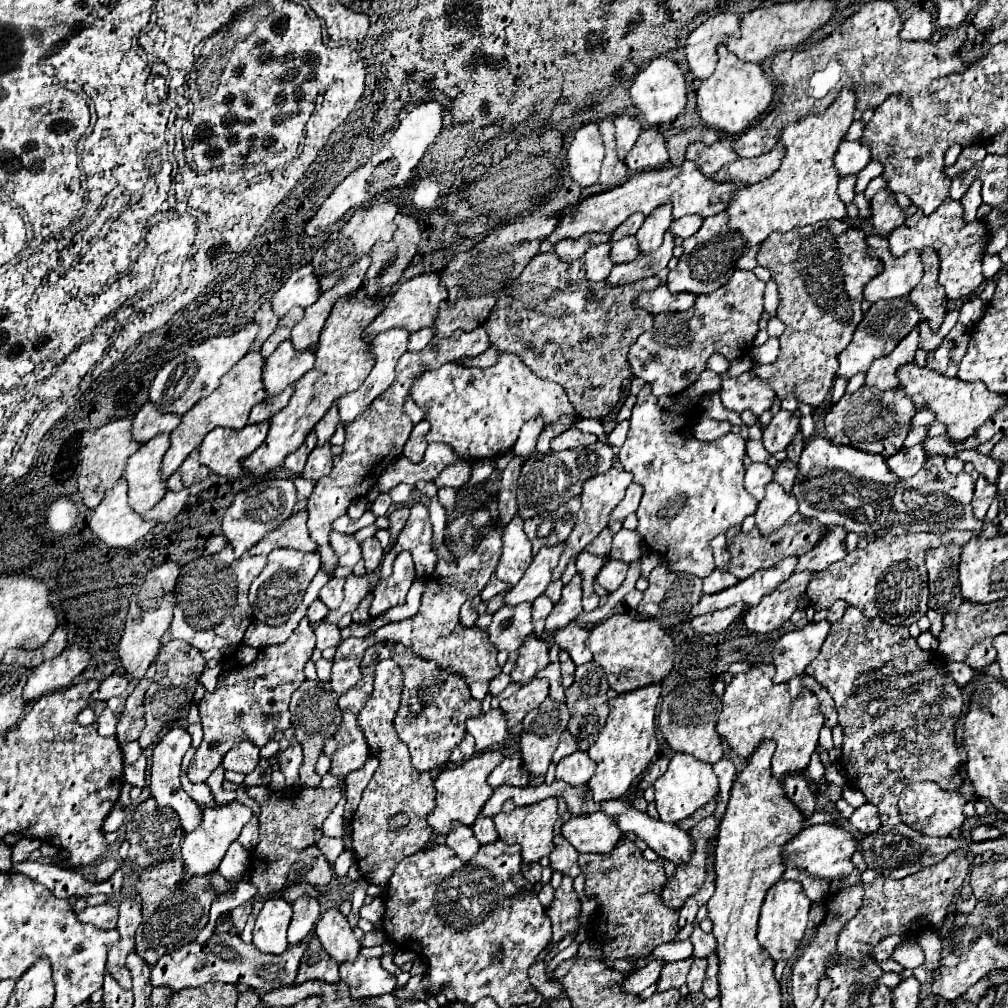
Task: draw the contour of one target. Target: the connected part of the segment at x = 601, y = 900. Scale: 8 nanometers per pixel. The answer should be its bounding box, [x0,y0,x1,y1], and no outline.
[586,838,678,962]

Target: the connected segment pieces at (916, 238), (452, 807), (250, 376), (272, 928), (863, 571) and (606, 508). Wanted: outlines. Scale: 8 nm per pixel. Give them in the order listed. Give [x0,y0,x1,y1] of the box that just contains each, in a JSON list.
[[888,198,990,300],[428,752,504,834],[162,350,266,478],[254,896,292,954],[808,530,976,626],[552,468,632,580]]

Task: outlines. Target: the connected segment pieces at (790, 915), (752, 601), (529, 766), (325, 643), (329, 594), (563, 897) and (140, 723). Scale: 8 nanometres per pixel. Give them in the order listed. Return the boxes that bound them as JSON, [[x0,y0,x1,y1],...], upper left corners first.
[[758,880,810,960],[692,556,796,616],[520,696,570,776],[314,622,340,650],[320,578,344,610],[546,878,580,952],[116,676,152,744]]

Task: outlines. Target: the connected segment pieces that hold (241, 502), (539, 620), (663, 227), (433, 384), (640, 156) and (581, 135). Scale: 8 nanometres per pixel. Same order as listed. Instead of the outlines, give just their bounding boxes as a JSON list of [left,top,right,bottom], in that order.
[[222,480,296,558],[532,594,554,636],[636,200,672,254],[412,354,574,458],[624,128,668,172],[568,124,604,186]]

